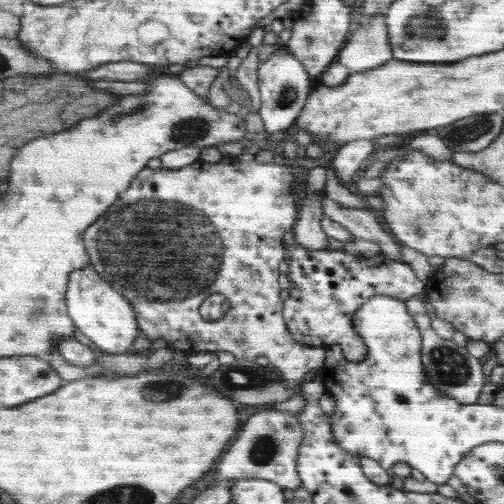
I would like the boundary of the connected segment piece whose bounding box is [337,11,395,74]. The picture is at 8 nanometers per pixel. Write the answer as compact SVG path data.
M380 11L368 23L354 23L352 35L337 60L351 74L374 70L395 58L384 18L385 12Z

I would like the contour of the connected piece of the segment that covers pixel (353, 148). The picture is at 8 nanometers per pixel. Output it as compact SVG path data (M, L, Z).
M368 139L353 140L342 145L334 152L332 169L340 182L350 182L354 174L360 170L360 164L375 152L374 141Z

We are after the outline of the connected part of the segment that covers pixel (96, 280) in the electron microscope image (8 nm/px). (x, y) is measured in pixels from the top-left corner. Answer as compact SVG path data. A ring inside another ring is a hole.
M92 266L76 271L76 276L72 276L72 288L68 288L66 298L68 312L72 312L76 328L92 342L92 346L99 353L128 353L132 342L142 336L131 301L100 277Z

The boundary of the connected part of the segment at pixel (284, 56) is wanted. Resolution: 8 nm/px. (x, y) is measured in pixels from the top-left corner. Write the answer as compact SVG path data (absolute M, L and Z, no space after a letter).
M288 48L279 49L272 53L270 58L260 63L257 72L261 100L259 113L265 131L268 133L286 131L290 126L293 126L298 115L303 112L313 80L306 72L303 63L296 60Z

